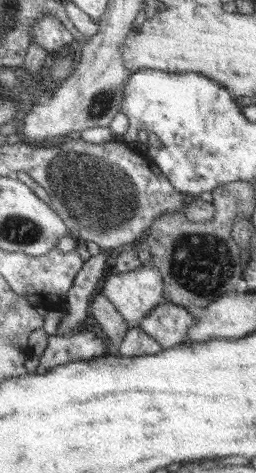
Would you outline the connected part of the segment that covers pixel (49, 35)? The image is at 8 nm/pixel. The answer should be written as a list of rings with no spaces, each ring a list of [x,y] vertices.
[[[44,16],[30,32],[31,43],[38,44],[49,54],[58,53],[65,44],[76,44],[71,32],[54,16]]]

